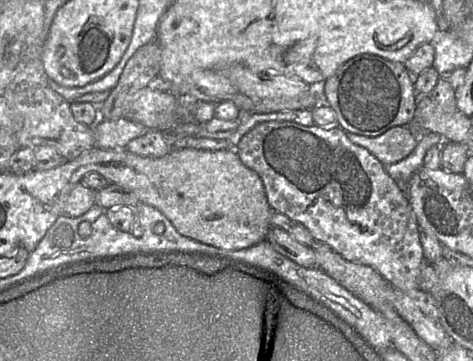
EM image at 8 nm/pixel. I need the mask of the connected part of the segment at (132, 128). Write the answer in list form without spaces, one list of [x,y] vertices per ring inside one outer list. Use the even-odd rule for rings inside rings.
[[[129,118],[98,120],[93,126],[95,147],[103,149],[125,148],[129,141],[143,135],[148,129]]]

